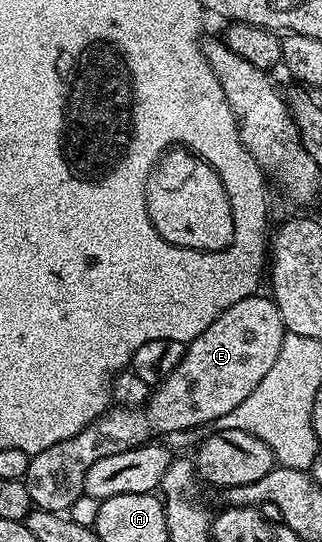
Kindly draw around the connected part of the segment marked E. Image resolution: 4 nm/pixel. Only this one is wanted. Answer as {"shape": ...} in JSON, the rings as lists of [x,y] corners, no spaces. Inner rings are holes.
{"shape":[[[258,293],[238,301],[237,305],[232,305],[229,309],[224,310],[198,337],[192,339],[186,345],[178,368],[174,369],[166,381],[160,383],[151,392],[148,402],[142,408],[111,408],[74,437],[60,441],[57,445],[52,445],[31,456],[22,482],[30,495],[33,506],[39,511],[60,514],[67,512],[70,505],[84,494],[86,470],[90,469],[90,466],[94,465],[99,458],[138,447],[160,437],[162,433],[178,433],[210,422],[219,422],[222,416],[230,413],[230,410],[249,397],[262,378],[266,377],[267,370],[274,365],[286,334],[276,303],[269,296],[262,296],[263,294]]]}

